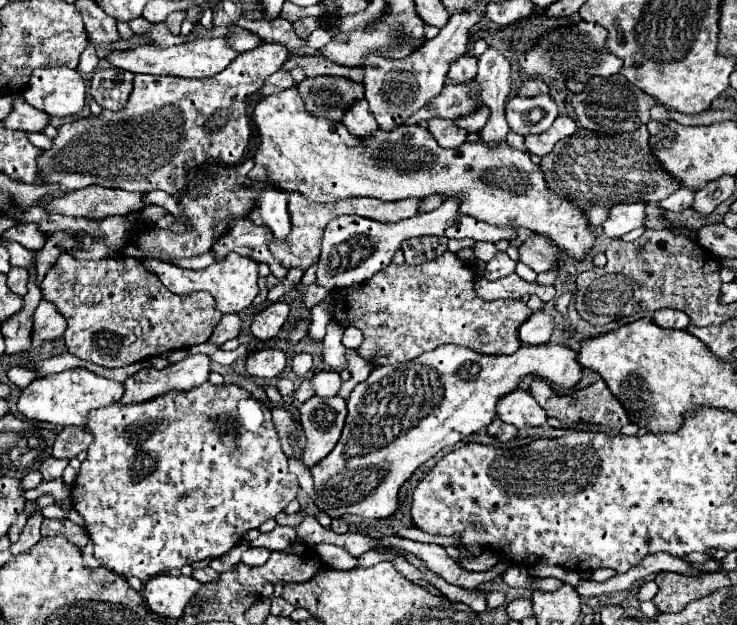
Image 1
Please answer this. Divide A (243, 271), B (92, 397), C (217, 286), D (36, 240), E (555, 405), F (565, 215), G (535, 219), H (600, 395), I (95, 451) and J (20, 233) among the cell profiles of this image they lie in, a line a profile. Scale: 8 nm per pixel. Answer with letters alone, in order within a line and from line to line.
A C
B
D J
E H
F G
I

